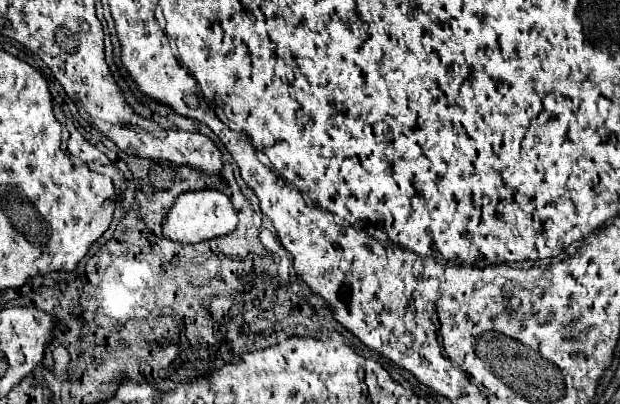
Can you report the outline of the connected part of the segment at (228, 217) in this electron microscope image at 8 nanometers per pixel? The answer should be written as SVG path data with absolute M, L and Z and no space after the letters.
M198 190L198 192L186 192L178 196L178 200L174 202L166 218L164 234L174 242L190 244L190 242L204 242L216 236L226 236L234 232L236 226L238 226L238 216L226 194L218 190Z

